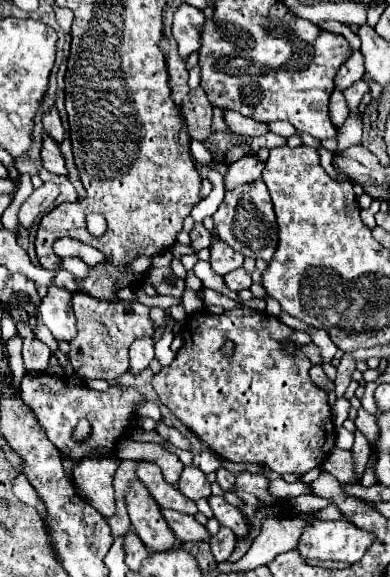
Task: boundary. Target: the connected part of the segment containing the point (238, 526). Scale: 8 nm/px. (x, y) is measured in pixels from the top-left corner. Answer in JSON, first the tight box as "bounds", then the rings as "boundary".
{"bounds":[208,496,248,536],"boundary":[[[210,496],[208,502],[210,502],[214,516],[218,518],[222,526],[232,528],[238,536],[244,536],[244,532],[248,532],[248,524],[244,524],[244,516],[240,516],[238,508],[230,506],[222,496]]]}

